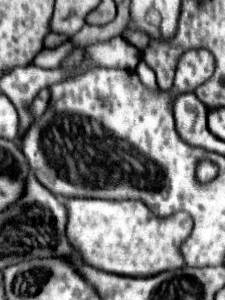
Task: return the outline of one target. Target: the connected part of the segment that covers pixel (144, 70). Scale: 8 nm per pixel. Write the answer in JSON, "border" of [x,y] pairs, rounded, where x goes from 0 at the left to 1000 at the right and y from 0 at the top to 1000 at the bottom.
{"border":[[[622,200],[600,237],[622,253],[622,267],[631,267],[640,287],[693,300],[693,247],[684,247],[684,233],[640,200]]]}

